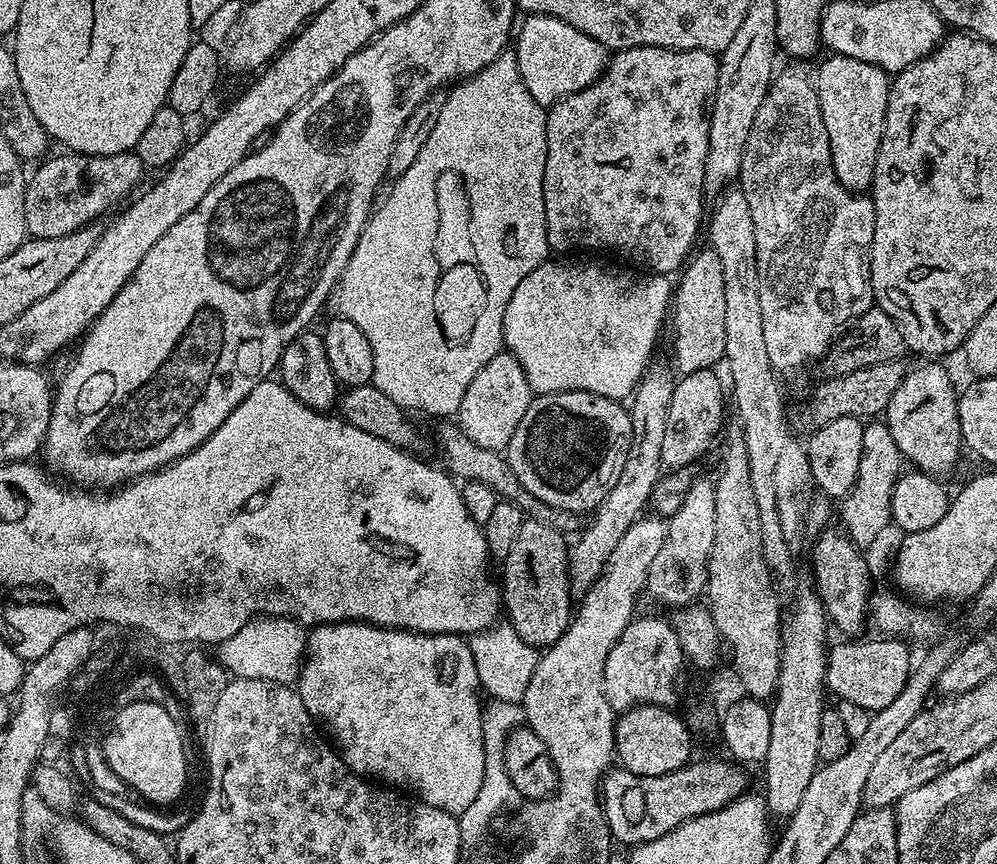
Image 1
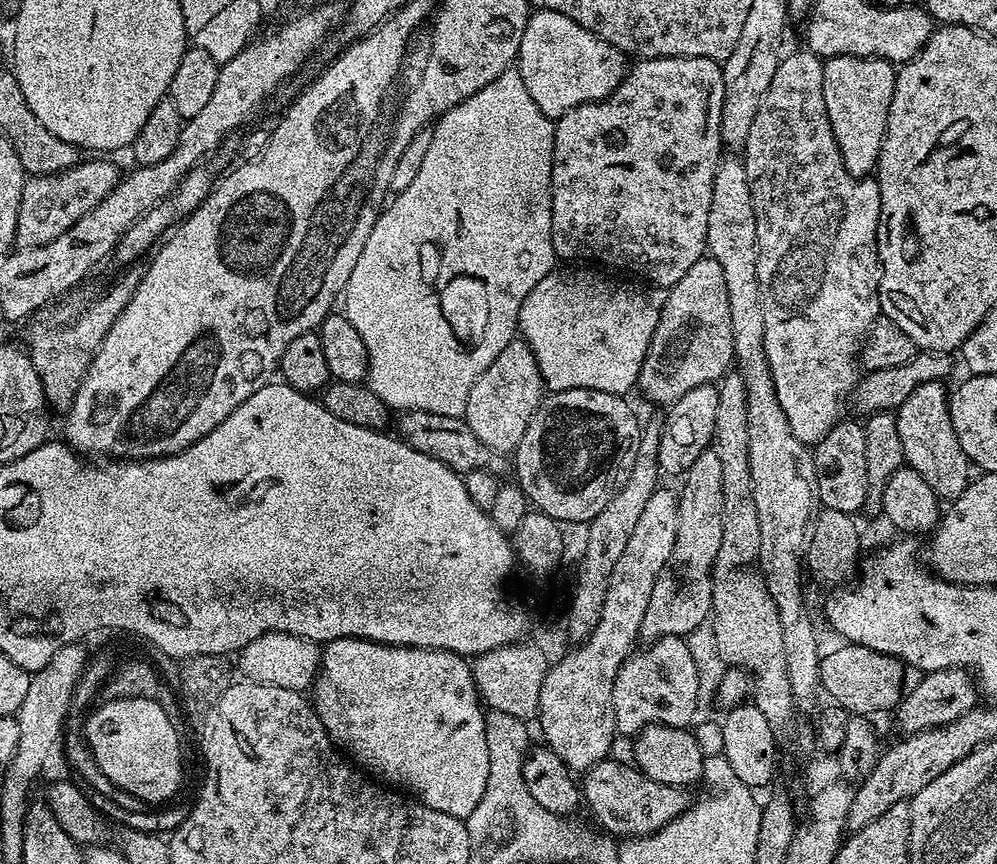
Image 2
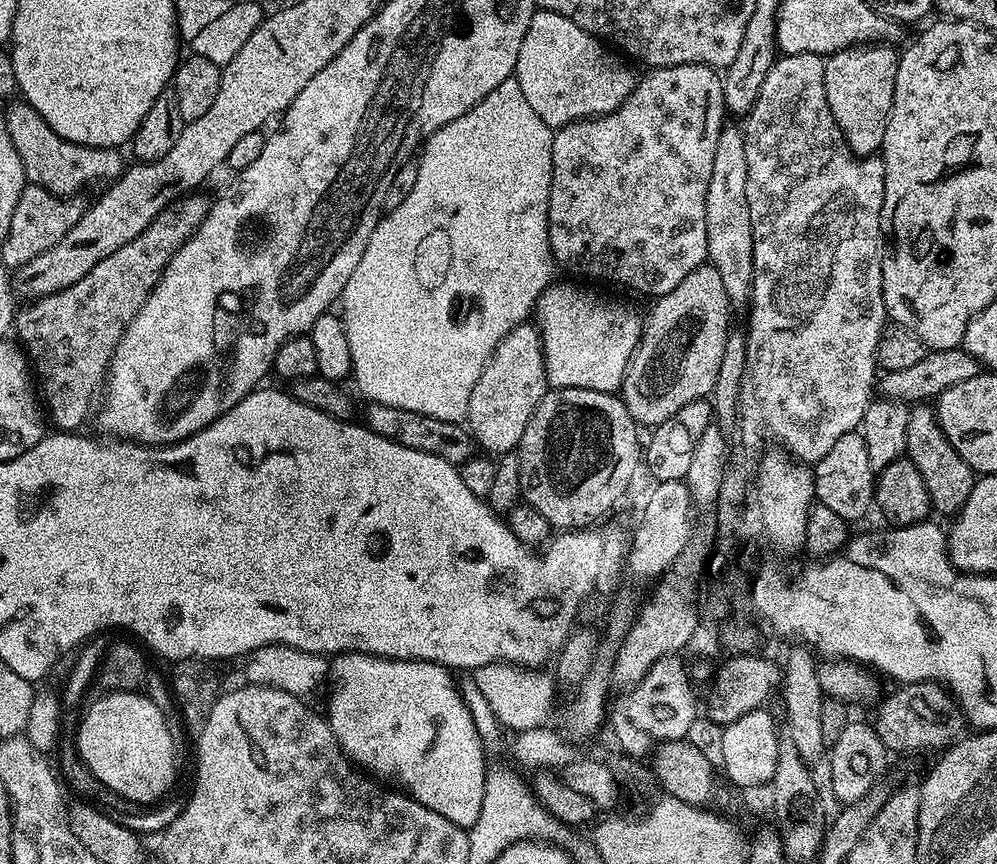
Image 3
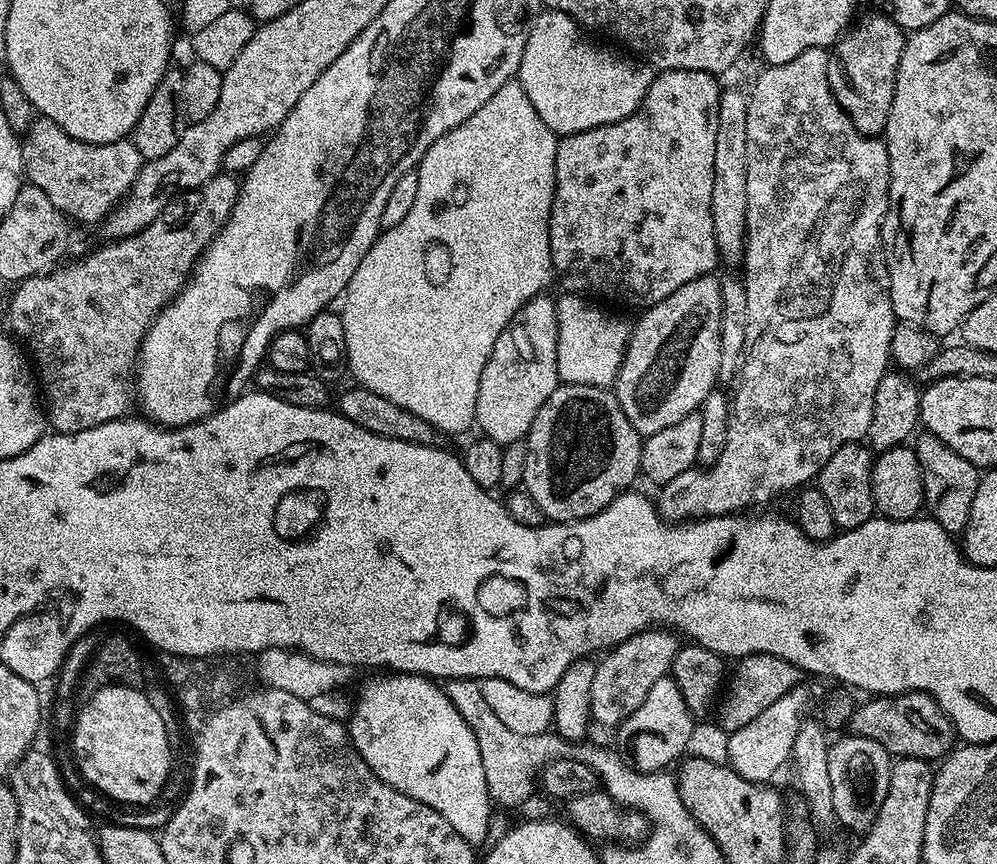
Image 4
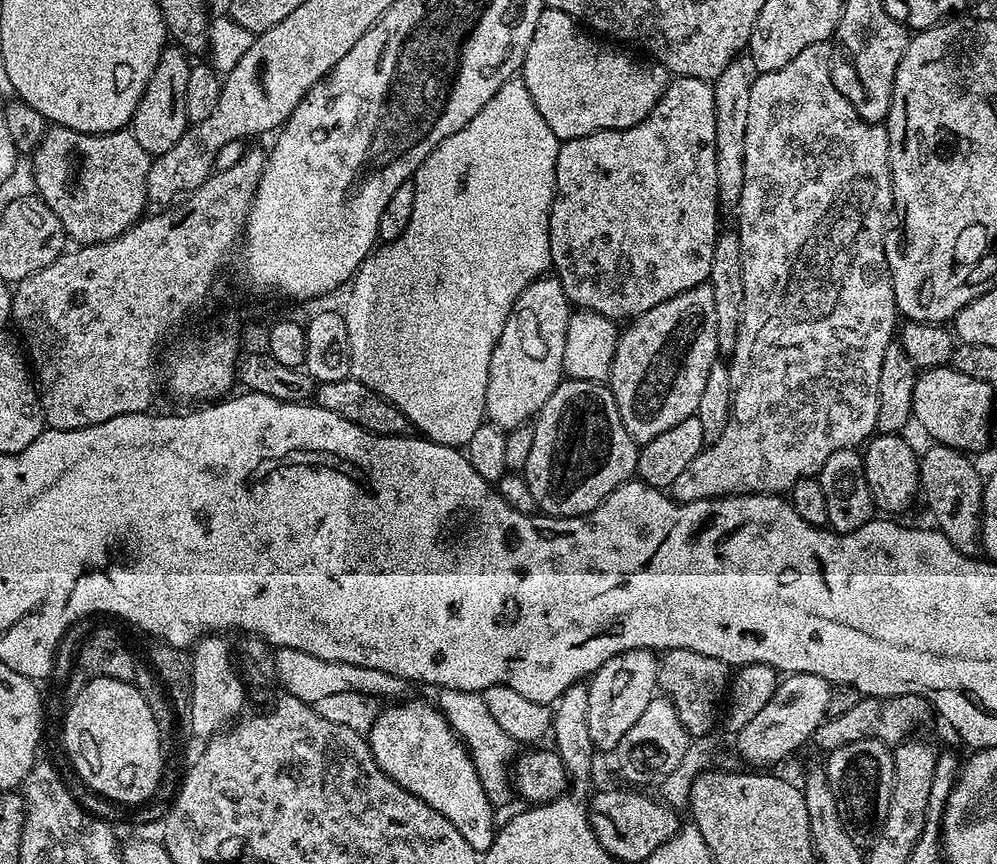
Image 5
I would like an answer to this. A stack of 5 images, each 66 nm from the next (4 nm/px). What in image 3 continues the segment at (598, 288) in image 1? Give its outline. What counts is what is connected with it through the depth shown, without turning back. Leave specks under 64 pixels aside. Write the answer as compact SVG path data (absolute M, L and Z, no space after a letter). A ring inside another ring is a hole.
M549 284L534 309L534 323L542 338L549 385L553 389L589 388L615 393L623 385L628 364L640 344L644 321L643 315L639 316L620 300L607 300L576 284Z

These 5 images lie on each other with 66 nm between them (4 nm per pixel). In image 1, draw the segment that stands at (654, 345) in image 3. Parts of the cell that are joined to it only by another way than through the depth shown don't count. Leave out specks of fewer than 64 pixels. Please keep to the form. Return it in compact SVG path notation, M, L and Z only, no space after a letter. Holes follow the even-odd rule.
M711 246L702 248L684 266L670 305L672 360L676 363L675 371L680 374L711 369L716 366L712 364L724 360L726 350L726 293L722 261Z

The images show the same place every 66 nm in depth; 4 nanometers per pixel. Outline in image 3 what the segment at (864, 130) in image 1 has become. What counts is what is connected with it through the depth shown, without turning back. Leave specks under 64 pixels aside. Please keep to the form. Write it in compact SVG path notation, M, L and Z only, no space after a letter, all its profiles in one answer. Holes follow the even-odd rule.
M888 42L853 44L840 52L832 53L831 56L824 60L826 102L830 102L830 110L856 156L874 156L884 147L886 126L888 125L890 110L894 102L894 82L900 65L897 49L892 48L895 47Z

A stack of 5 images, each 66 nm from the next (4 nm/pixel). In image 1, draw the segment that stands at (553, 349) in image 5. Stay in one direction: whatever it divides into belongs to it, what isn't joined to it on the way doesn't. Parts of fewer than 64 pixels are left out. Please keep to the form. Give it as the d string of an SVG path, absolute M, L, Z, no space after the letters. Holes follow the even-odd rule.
M501 350L497 356L490 358L490 362L486 362L486 366L482 366L482 370L478 370L478 374L474 374L474 382L466 386L466 394L462 394L462 406L458 413L460 429L466 434L466 438L478 442L478 446L486 446L486 450L503 453L510 438L514 438L514 430L518 430L518 422L522 422L522 414L526 414L533 395L518 358L514 358L507 350Z

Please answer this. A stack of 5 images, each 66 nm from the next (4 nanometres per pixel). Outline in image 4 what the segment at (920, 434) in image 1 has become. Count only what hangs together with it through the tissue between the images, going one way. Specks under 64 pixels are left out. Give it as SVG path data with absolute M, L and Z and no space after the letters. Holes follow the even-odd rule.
M927 434L921 436L920 441L915 441L914 447L920 469L924 475L924 503L927 511L930 513L931 519L939 522L947 532L963 533L964 528L970 522L970 506L974 506L974 494L980 485L981 473L973 464L966 462L966 458L962 458L962 454L954 454L954 450L947 448L938 438Z

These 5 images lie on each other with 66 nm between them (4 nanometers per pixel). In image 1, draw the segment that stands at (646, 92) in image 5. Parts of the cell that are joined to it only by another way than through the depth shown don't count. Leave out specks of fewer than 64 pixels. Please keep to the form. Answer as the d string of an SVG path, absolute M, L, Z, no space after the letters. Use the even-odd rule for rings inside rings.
M528 14L523 20L514 36L514 51L522 82L526 82L526 90L530 90L534 102L545 106L557 104L570 93L590 86L604 73L610 52L594 38L553 16Z

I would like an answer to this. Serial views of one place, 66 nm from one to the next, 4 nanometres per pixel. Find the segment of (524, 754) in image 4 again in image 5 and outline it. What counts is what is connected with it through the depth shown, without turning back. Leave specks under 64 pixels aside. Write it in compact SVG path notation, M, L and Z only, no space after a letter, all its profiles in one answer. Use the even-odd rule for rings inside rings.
M444 688L437 695L439 695L436 698L437 707L444 713L452 731L463 741L470 753L487 800L494 808L506 805L512 796L514 798L510 767L518 754L518 743L499 724L496 724L495 718L486 705L483 693Z

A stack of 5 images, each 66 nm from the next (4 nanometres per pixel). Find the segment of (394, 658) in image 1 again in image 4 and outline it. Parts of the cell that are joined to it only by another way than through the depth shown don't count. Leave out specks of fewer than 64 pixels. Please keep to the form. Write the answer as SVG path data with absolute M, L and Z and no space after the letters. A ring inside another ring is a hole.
M409 672L376 674L364 684L360 701L355 701L351 715L346 720L348 737L358 750L360 757L370 766L379 780L384 780L394 790L438 810L462 838L473 846L489 839L488 825L493 823L494 803L488 796L485 771L478 750L477 739L462 718L448 693L437 681L426 676L415 676Z

